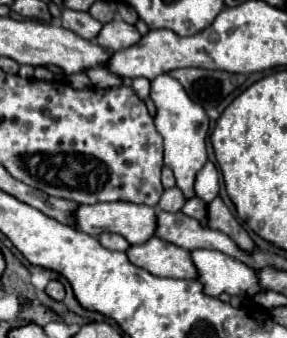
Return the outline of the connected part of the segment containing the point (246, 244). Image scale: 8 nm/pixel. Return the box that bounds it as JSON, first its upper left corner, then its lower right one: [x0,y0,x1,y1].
[207,197,255,253]

